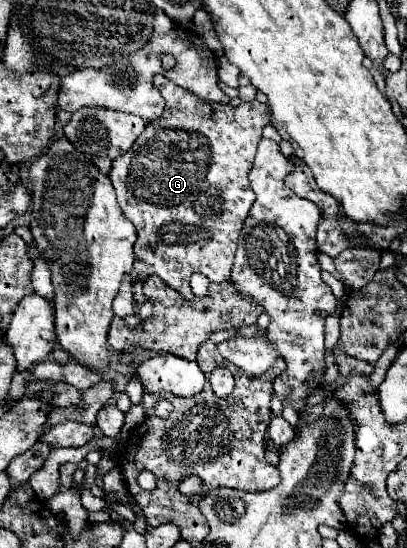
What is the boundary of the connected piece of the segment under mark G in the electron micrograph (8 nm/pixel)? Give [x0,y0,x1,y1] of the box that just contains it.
[110,75,270,299]

